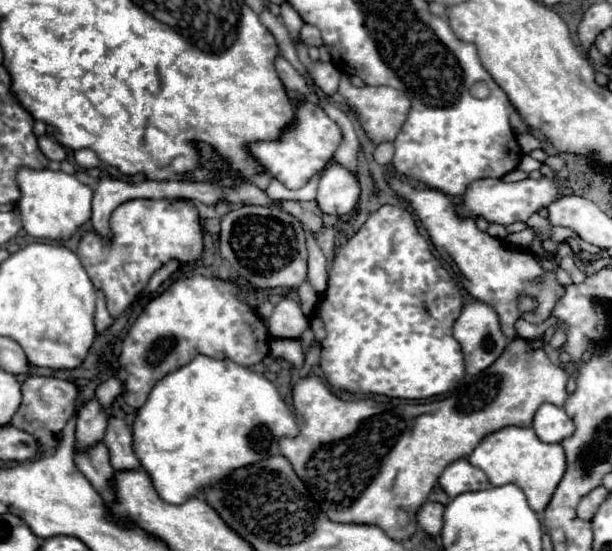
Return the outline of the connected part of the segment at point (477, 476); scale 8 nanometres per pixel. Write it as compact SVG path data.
M459 458L443 470L443 474L439 476L439 486L451 498L455 498L457 494L465 494L473 490L487 490L491 484L479 468L469 464L467 458Z

